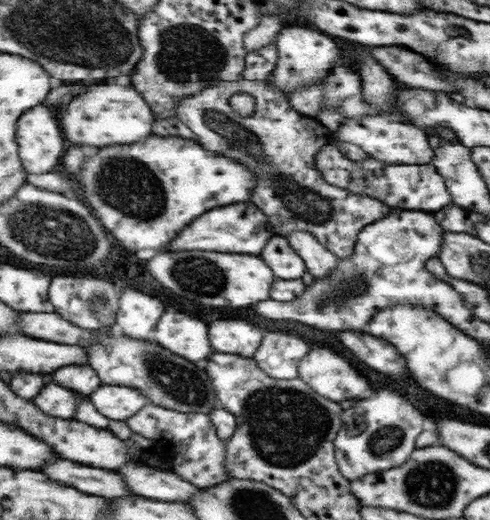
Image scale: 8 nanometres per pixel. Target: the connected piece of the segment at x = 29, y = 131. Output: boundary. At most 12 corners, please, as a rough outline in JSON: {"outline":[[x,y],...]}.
{"outline":[[37,106],[17,138],[30,174],[47,174],[69,149],[58,114]]}

